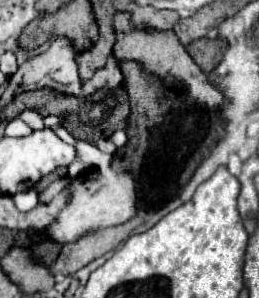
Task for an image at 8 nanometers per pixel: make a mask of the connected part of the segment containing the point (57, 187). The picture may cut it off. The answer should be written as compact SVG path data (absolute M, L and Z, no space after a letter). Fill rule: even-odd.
M68 178L54 180L52 184L48 184L48 188L46 188L44 192L40 192L40 200L42 200L42 202L50 202L50 200L52 200L56 194L60 194L68 184L70 184L70 180L68 180Z

